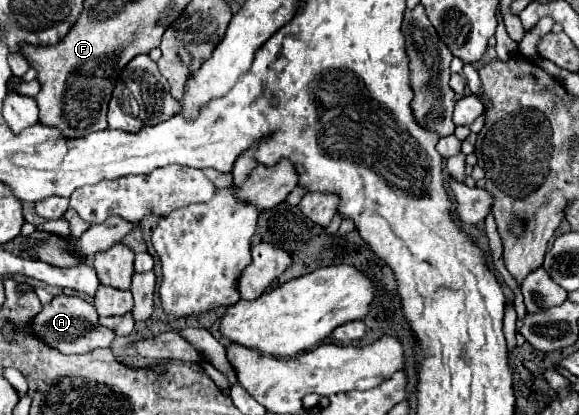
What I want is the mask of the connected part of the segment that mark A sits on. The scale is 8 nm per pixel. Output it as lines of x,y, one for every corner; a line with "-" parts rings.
55,296
49,304
43,304
43,310
29,322
29,330
47,346
59,350
61,354
87,354
95,348
109,348
115,340
115,334
99,324
95,306
85,302
79,296

